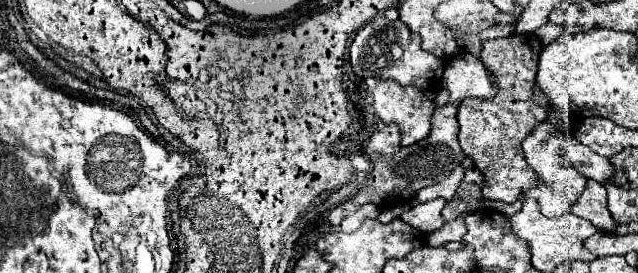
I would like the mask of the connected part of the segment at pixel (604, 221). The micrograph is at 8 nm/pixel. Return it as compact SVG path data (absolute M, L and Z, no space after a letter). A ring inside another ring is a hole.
M587 180L585 192L577 200L573 214L589 220L597 230L613 232L613 228L615 228L615 220L611 218L611 214L607 210L607 190L601 184L597 184L595 180Z

